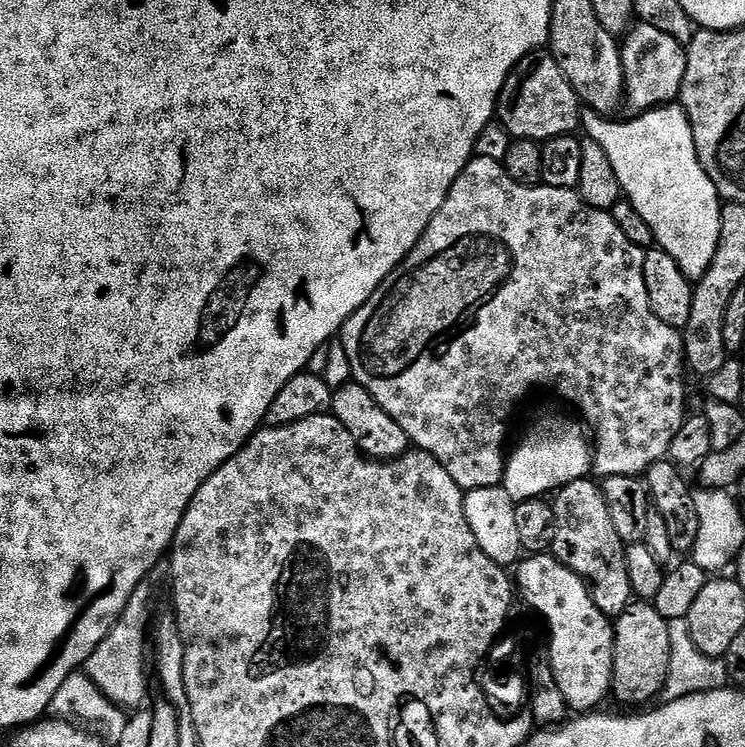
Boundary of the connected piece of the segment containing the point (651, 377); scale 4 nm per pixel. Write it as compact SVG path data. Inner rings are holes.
M476 156L469 160L467 166L462 170L462 174L458 174L458 178L454 182L454 186L450 186L450 190L446 194L446 202L442 202L442 206L434 214L434 218L430 222L430 226L426 226L426 230L422 234L422 238L414 246L414 250L410 250L410 254L403 262L388 275L382 282L382 286L378 286L378 290L374 290L374 294L361 306L353 316L347 320L342 329L342 343L346 354L350 354L350 366L352 367L352 380L357 384L361 384L366 390L370 390L370 394L378 402L378 406L382 406L382 410L386 410L386 414L390 414L390 418L394 418L394 422L398 422L398 426L402 426L402 430L406 430L409 441L419 451L428 452L434 458L438 458L438 462L442 462L442 466L446 470L446 474L450 474L450 478L454 478L454 482L458 482L458 486L462 489L470 488L494 488L503 481L504 466L506 463L506 448L504 452L504 443L508 440L508 419L516 412L516 407L531 394L535 388L556 388L556 392L568 404L573 404L578 411L581 412L583 423L586 425L587 431L590 433L591 443L594 445L592 453L592 466L597 477L606 476L635 476L643 477L647 473L648 467L654 462L665 459L670 450L670 442L674 442L674 434L678 434L678 430L682 426L682 422L686 418L684 412L684 376L686 377L686 365L684 363L684 337L681 329L666 326L666 322L662 322L662 318L658 318L654 314L654 310L650 310L650 294L646 294L646 278L642 274L642 266L644 265L645 249L634 246L634 242L630 242L630 238L626 238L626 234L622 234L622 229L618 227L618 222L614 222L611 211L603 208L595 208L590 206L580 197L579 191L571 188L551 188L543 182L533 186L530 184L519 184L514 182L514 178L510 178L510 174L506 174L503 163L499 160L491 160L490 158L482 158ZM462 230L482 230L482 232L490 232L492 234L492 244L474 244L474 238L466 238L462 242L452 242L458 236L462 236ZM504 240L508 240L508 276L506 274L492 274L492 272L504 272L498 268L492 268L492 262L488 264L488 252L496 252L496 258L500 258L500 250L504 254ZM510 246L514 252L514 274L510 274Z

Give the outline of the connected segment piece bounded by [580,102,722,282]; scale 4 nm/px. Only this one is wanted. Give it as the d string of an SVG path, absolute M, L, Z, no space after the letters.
M673 102L633 115L628 118L632 120L626 121L625 124L616 119L620 118L602 116L593 108L580 109L580 128L588 131L587 139L598 142L598 146L606 150L606 155L614 165L614 174L618 174L623 199L629 200L634 210L642 214L646 226L650 226L652 231L655 247L670 254L670 258L678 262L678 270L682 270L682 274L686 274L688 280L700 280L706 274L706 270L710 270L710 262L714 262L714 250L718 250L722 197L698 158L686 110L679 102Z

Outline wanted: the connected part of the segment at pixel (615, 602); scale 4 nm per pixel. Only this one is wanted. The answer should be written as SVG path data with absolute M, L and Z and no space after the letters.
M592 478L565 484L555 493L552 509L556 515L556 529L551 555L587 582L588 593L594 598L594 606L598 606L602 614L610 618L621 616L628 605L633 603L634 597L630 574L626 574L626 545L622 538L618 538L618 530L614 530L614 521L610 518L610 506L606 506L603 487Z

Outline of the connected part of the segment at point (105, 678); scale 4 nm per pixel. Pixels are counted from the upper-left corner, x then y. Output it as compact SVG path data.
M162 559L157 562L152 570L151 577L143 579L142 582L135 587L133 594L130 596L130 602L126 604L125 610L119 616L118 622L115 623L110 630L110 634L106 636L99 643L99 646L91 654L90 658L84 664L83 671L86 672L87 676L94 682L109 701L116 706L124 710L139 709L141 704L146 698L146 672L144 670L144 648L146 646L146 628L150 626L150 620L148 624L148 610L150 608L150 600L152 598L152 590L154 588L153 582L164 581L169 577L170 564L167 559Z

